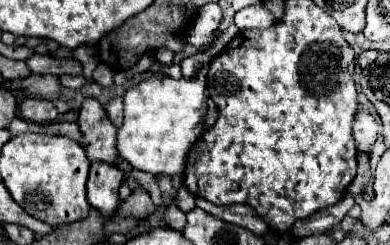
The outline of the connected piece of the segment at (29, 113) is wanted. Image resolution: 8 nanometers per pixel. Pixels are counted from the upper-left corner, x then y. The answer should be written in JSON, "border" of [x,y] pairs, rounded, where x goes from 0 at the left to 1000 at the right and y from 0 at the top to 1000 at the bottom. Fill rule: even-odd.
{"border":[[[64,404],[49,429],[49,469],[85,502],[136,502],[146,486],[146,445],[136,412],[121,404]]]}

